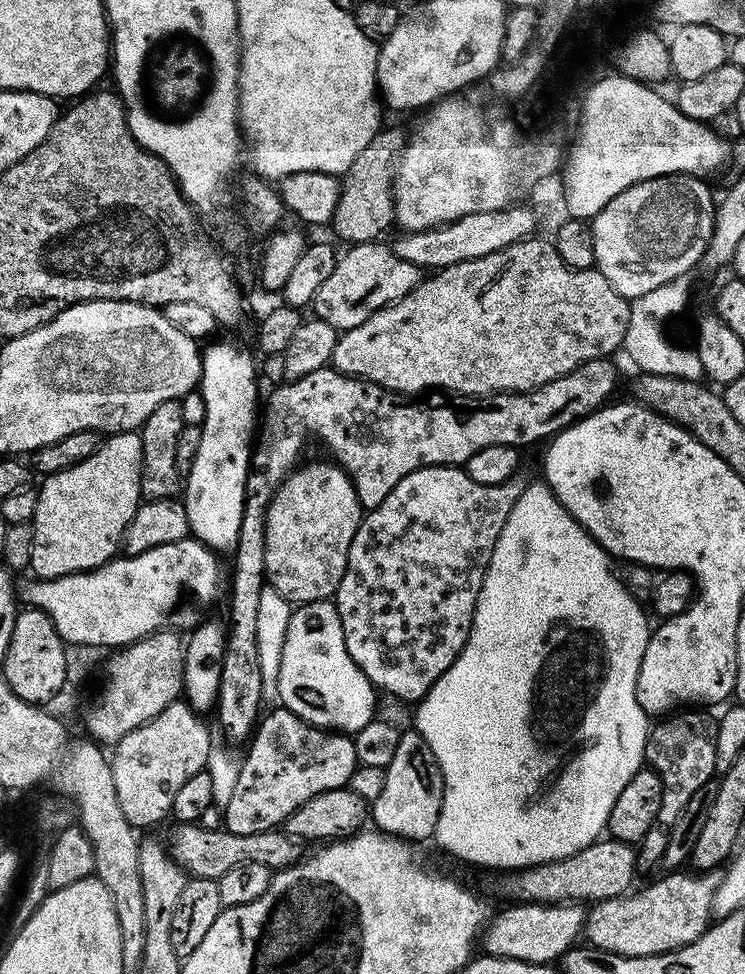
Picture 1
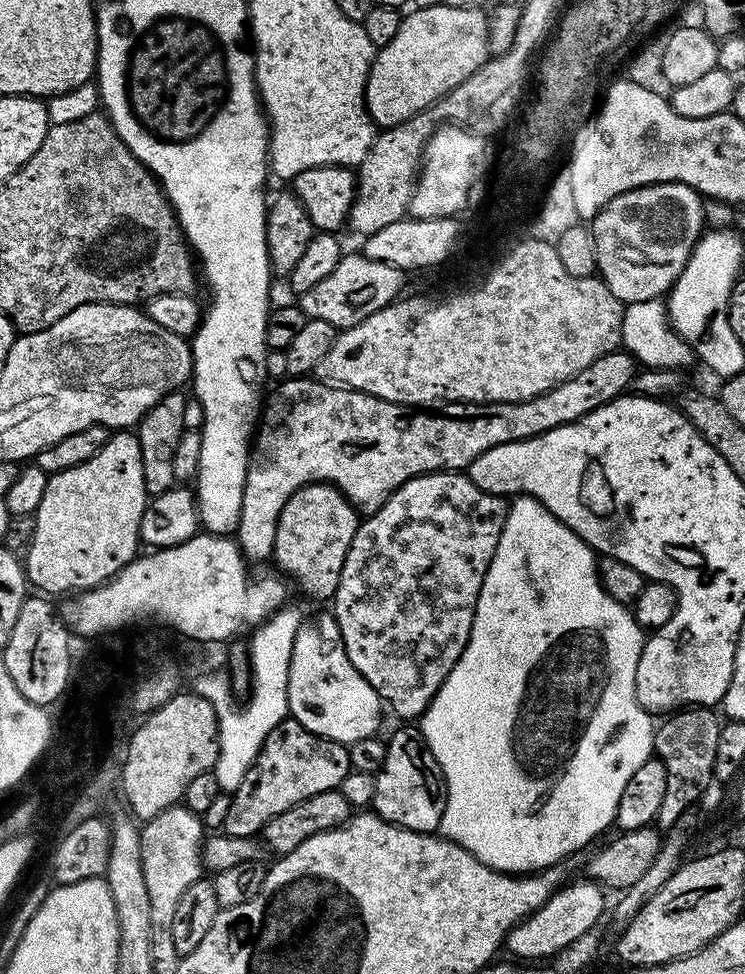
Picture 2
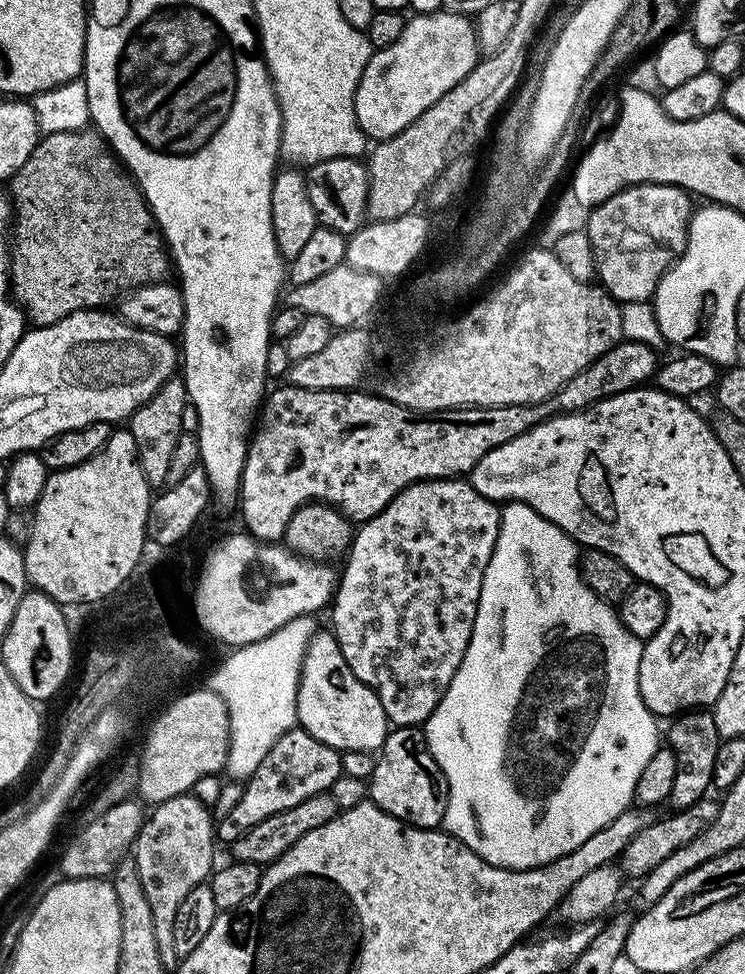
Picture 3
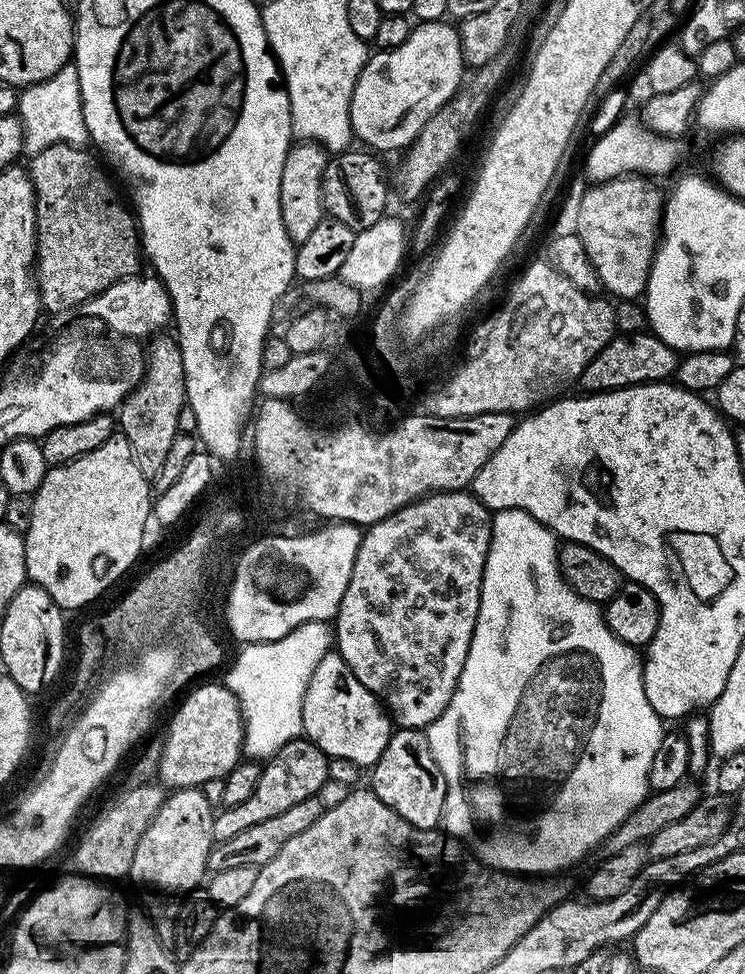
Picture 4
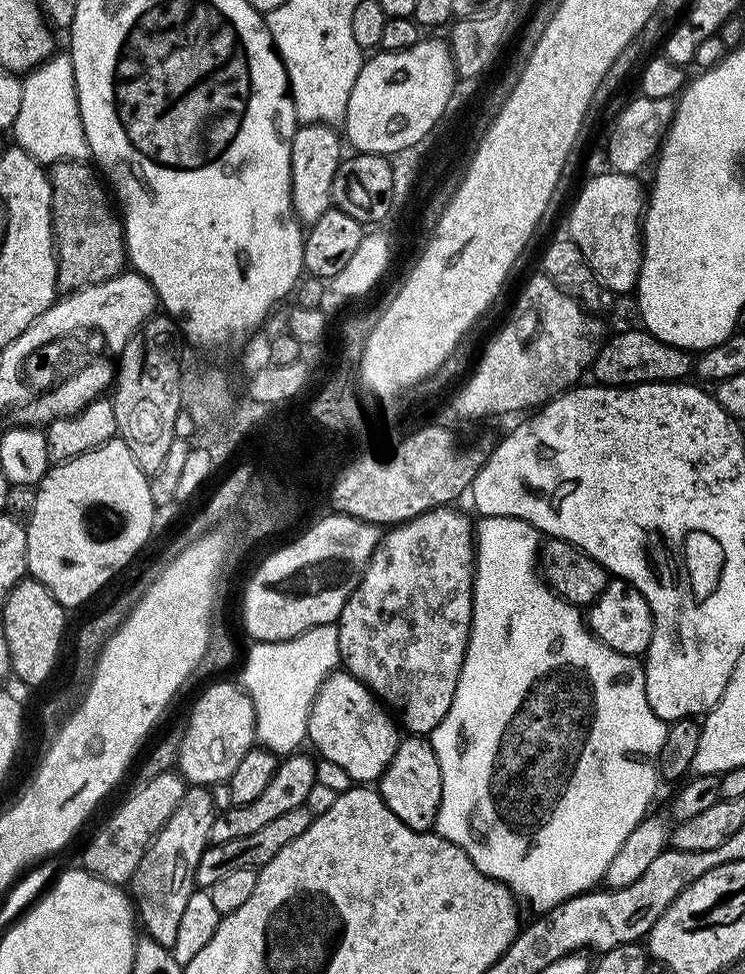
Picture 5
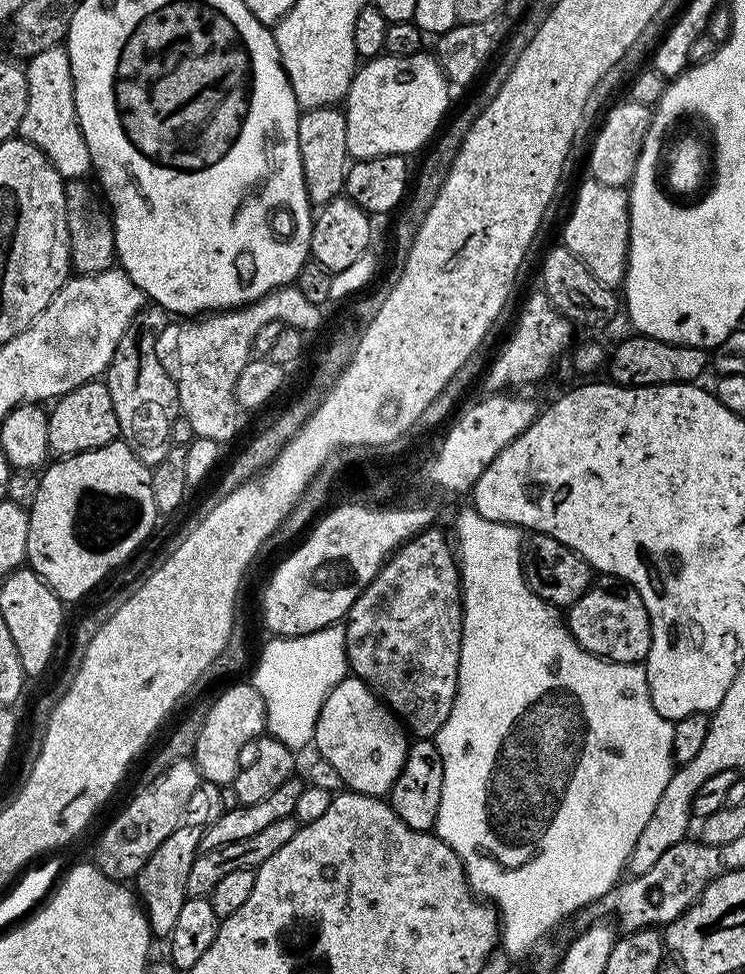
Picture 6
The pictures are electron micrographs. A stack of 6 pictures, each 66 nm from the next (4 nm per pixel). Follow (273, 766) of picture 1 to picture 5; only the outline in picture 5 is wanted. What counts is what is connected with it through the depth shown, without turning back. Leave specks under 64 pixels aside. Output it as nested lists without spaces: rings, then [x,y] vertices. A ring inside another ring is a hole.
[[[288,754],[276,765],[274,778],[262,790],[259,798],[249,804],[237,804],[225,812],[217,812],[214,818],[214,826],[210,826],[209,841],[213,844],[222,842],[234,842],[234,838],[246,838],[262,830],[262,826],[274,822],[278,814],[286,814],[286,810],[294,810],[307,805],[310,798],[310,790],[314,790],[316,782],[316,760],[313,757],[300,756],[301,754]]]

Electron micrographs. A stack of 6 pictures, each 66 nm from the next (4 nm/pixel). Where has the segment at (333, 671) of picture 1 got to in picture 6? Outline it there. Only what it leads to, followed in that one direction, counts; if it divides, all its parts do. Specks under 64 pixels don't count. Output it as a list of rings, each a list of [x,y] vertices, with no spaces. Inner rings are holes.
[[[351,674],[345,676],[326,698],[322,710],[318,714],[314,748],[317,748],[319,759],[330,762],[338,774],[342,774],[344,788],[353,792],[361,792],[367,796],[387,797],[391,793],[394,782],[406,762],[406,754],[410,743],[409,737],[404,737],[405,729],[401,721],[390,711],[387,704],[379,699],[368,685]]]

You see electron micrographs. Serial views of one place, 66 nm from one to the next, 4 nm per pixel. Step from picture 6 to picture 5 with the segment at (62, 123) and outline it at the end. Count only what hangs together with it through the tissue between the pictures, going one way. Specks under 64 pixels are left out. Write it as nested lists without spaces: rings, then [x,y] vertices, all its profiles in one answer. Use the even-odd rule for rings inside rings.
[[[55,53],[25,75],[21,109],[12,127],[17,147],[26,150],[40,164],[51,166],[63,160],[87,161],[91,157],[77,102],[73,60],[69,53]]]

